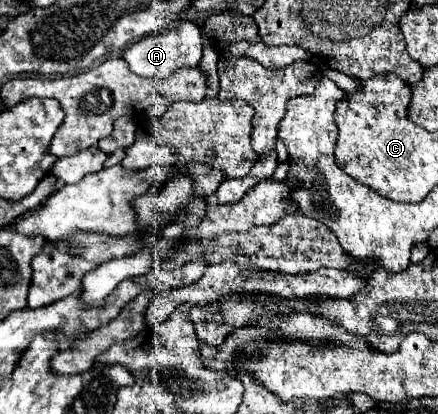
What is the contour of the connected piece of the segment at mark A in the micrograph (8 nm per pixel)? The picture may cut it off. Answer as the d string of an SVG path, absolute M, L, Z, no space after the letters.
M181 22L181 24L177 24L177 28L145 36L139 42L131 44L127 48L127 64L129 64L131 72L135 72L137 76L163 80L163 78L171 76L177 68L197 66L201 60L201 50L203 50L201 28L195 22Z

